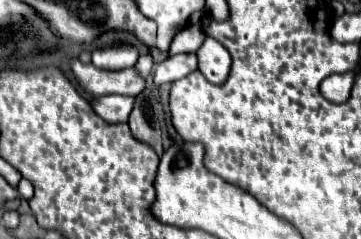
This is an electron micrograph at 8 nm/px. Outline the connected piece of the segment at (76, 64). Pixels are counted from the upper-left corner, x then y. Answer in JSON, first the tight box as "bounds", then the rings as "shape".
{"bounds":[72,58,144,98],"shape":[[[78,58],[72,60],[72,72],[80,88],[90,94],[92,98],[110,96],[110,94],[124,94],[136,96],[144,90],[144,80],[136,74],[134,68],[120,70],[120,72],[106,72],[98,70],[92,64],[84,66]]]}

